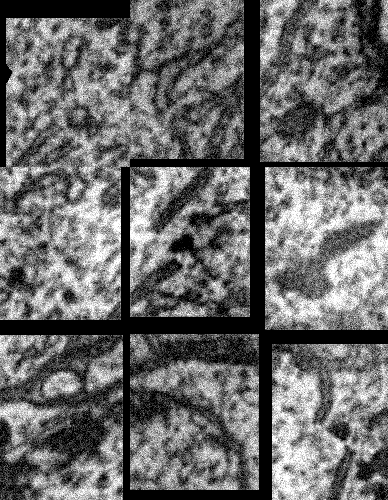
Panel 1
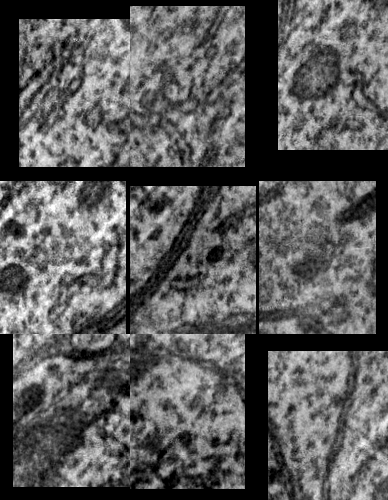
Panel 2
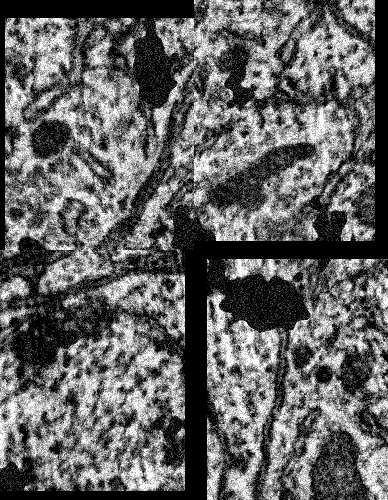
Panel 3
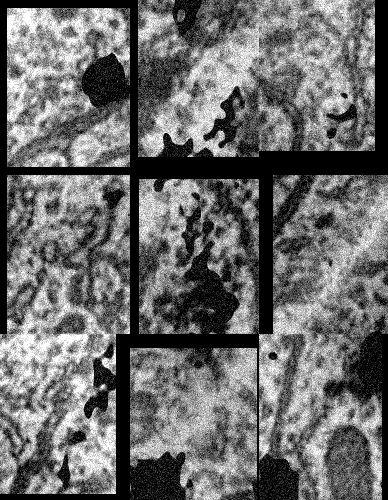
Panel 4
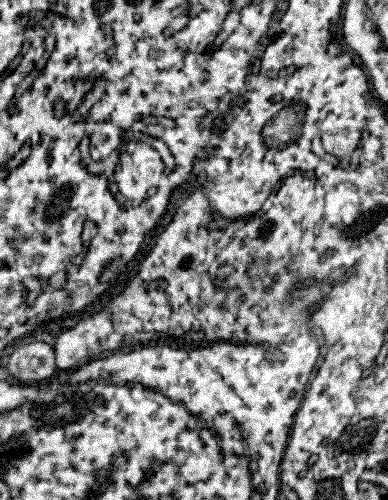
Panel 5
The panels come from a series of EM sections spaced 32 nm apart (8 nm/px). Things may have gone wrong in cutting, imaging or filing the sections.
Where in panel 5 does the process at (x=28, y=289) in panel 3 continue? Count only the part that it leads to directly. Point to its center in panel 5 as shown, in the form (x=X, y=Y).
(x=34, y=362)

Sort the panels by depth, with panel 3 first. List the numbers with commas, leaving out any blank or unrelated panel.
3, 1, 2, 4, 5

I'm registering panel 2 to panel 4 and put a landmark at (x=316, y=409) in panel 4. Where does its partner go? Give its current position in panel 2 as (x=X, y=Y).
(x=362, y=459)

